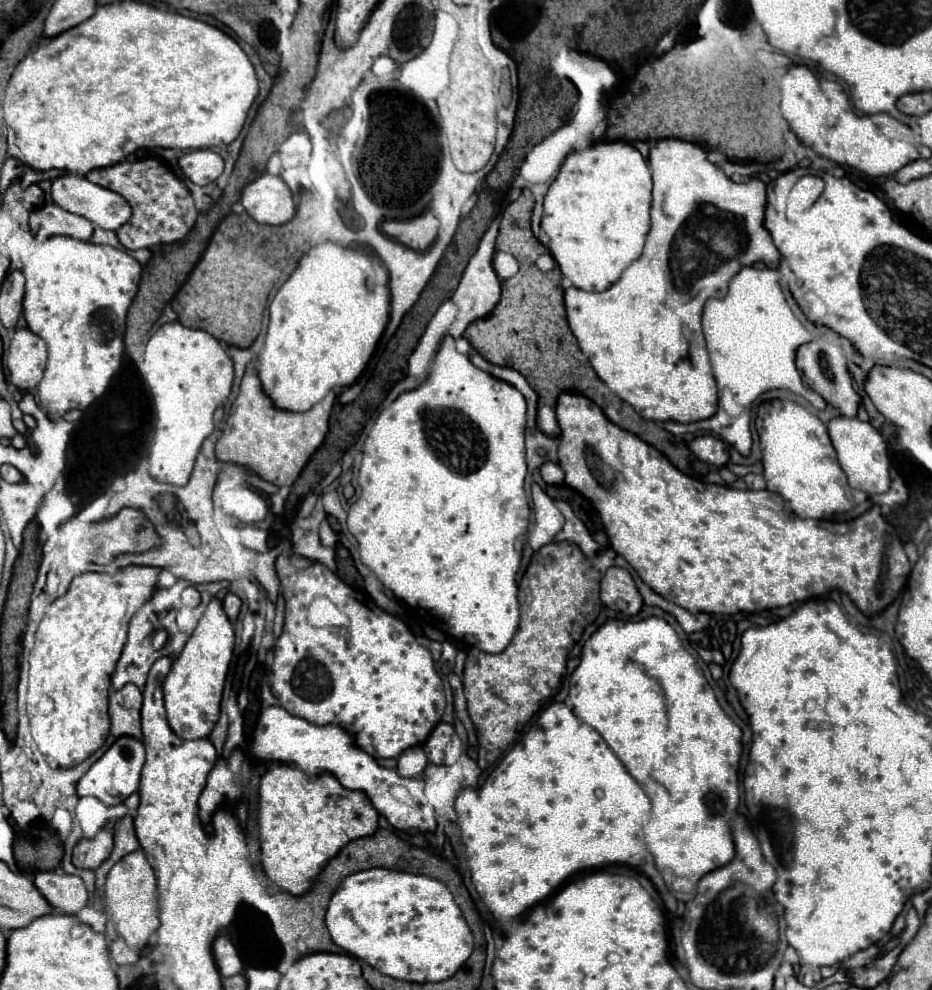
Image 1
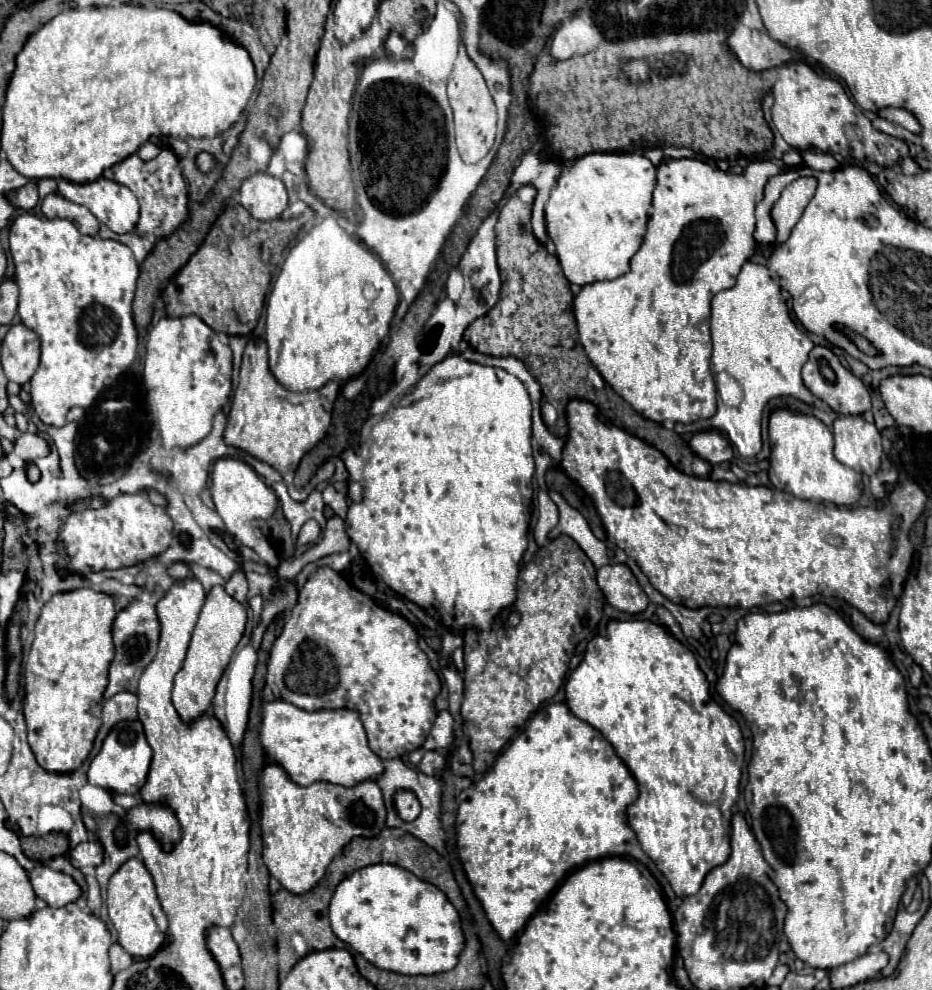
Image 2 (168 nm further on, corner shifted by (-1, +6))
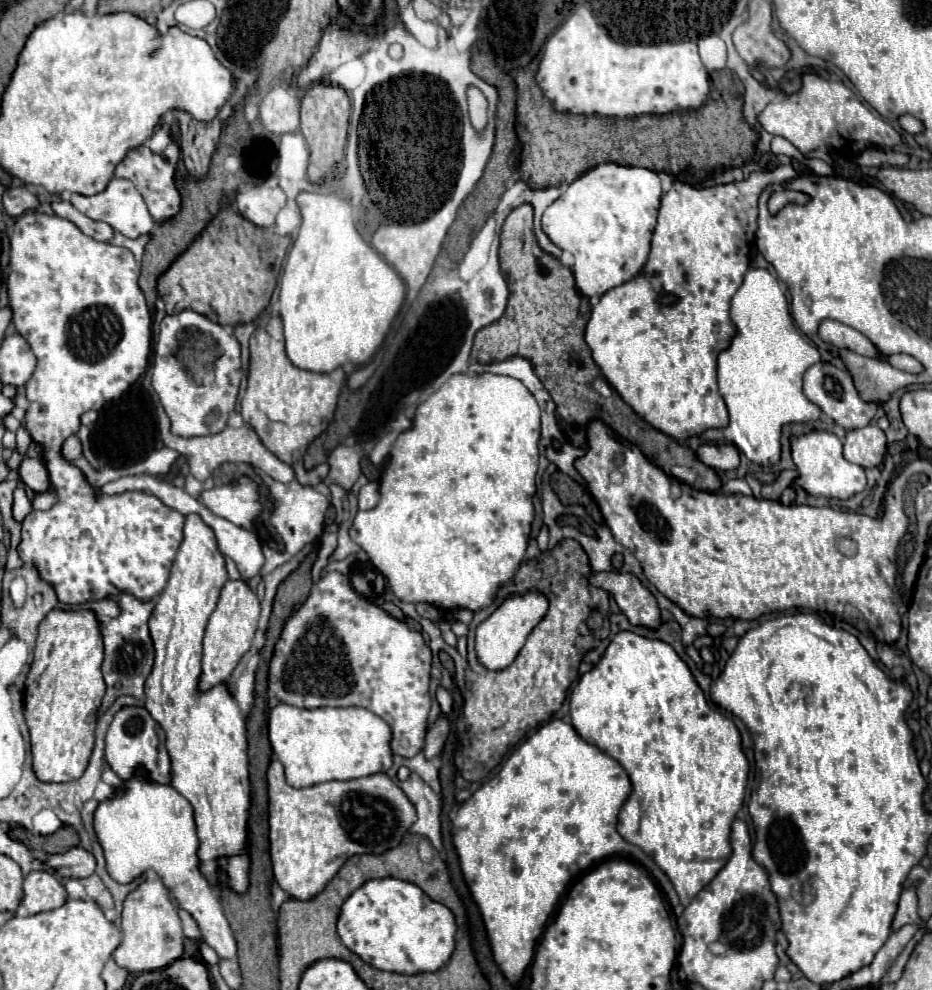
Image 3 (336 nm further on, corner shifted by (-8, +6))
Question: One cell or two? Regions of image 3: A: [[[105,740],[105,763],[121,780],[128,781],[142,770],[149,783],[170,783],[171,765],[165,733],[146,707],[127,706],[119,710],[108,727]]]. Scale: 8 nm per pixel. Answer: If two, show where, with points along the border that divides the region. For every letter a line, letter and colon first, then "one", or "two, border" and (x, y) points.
A: one

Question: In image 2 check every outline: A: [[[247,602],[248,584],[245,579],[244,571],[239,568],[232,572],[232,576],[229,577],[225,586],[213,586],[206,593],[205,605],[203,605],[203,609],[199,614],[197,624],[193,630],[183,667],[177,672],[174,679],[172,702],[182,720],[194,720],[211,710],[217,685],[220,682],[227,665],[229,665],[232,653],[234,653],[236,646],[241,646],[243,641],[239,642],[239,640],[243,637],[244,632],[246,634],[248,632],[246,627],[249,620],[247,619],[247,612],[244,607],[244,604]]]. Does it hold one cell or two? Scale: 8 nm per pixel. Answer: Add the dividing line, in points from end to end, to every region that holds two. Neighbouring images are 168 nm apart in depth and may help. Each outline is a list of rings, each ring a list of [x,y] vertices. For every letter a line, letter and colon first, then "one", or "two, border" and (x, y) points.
A: two, border (224, 586), (234, 598), (243, 604)

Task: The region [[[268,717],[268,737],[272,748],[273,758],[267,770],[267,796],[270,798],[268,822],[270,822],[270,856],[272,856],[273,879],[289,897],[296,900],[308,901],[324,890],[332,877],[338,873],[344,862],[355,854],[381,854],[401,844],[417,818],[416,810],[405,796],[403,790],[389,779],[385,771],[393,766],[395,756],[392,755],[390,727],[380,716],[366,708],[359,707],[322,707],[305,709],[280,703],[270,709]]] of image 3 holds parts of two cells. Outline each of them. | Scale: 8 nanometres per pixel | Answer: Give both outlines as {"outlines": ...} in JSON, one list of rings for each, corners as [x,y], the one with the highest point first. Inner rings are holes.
{"outlines":[[[[280,703],[270,710],[268,737],[273,758],[283,764],[286,781],[293,788],[307,788],[331,780],[355,780],[393,766],[390,727],[366,708],[305,709]]],[[[271,759],[267,770],[267,796],[270,798],[270,856],[273,879],[289,897],[308,901],[324,890],[344,862],[355,854],[381,854],[401,844],[417,818],[416,810],[403,790],[385,772],[355,780],[321,782],[307,788],[293,788],[285,777],[280,760]]]]}

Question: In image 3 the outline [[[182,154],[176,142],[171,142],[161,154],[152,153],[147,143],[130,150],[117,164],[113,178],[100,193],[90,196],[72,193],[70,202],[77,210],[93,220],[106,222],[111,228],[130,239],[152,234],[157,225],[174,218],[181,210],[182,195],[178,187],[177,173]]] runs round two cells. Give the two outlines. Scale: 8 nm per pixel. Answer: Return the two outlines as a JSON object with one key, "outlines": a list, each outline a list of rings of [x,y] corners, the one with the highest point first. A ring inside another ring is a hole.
{"outlines":[[[[171,142],[161,154],[152,153],[147,143],[130,150],[124,160],[117,164],[113,177],[130,180],[146,201],[148,212],[157,225],[174,218],[181,210],[182,195],[178,187],[177,173],[182,154],[176,142]]],[[[113,177],[102,192],[90,196],[72,193],[70,202],[89,218],[106,222],[115,232],[130,239],[136,239],[143,234],[152,234],[157,227],[157,222],[152,219],[148,212],[144,197],[130,180]]]]}

